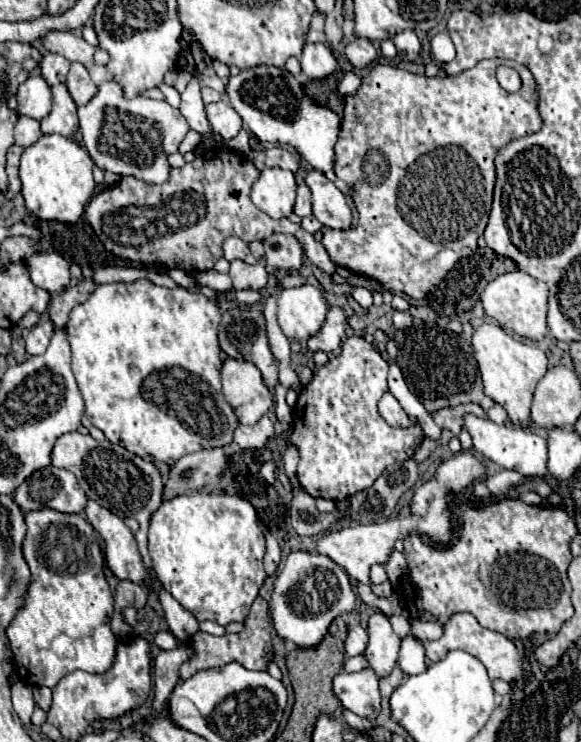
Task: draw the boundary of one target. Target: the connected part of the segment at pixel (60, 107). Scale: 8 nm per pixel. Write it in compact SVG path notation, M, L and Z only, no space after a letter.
M64 84L52 86L54 104L46 118L42 118L42 134L60 134L66 138L74 138L78 132L78 116L76 104Z

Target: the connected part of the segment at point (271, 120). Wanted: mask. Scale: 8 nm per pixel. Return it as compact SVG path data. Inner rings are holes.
M254 66L248 70L240 70L238 76L232 76L228 82L228 98L234 110L240 114L244 124L258 136L258 140L266 140L272 144L288 144L298 150L304 162L308 162L314 170L318 172L328 172L334 168L334 144L338 140L340 132L340 116L332 112L326 106L316 104L306 92L304 84L292 76L286 68L276 68L276 66Z

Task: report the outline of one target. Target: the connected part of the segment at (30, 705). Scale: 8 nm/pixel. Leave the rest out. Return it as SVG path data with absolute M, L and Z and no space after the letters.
M12 682L10 684L10 694L12 694L12 706L16 714L20 716L24 726L30 726L30 716L34 710L34 696L32 696L32 686L26 682Z

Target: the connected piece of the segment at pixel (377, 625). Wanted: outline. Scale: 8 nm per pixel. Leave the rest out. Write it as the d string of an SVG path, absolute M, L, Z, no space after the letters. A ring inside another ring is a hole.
M374 612L368 620L368 636L370 642L364 654L370 662L370 668L380 678L388 676L398 660L398 648L400 648L400 638L392 630L390 618L382 612Z

